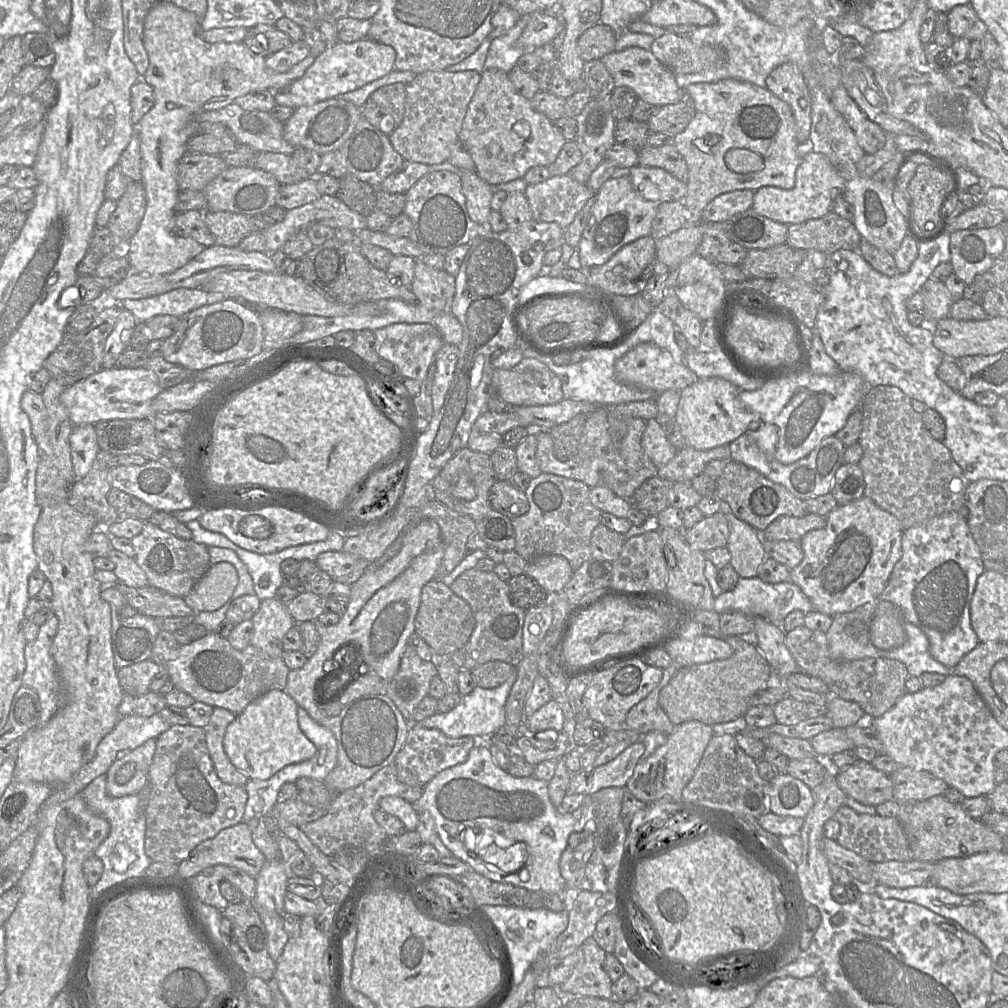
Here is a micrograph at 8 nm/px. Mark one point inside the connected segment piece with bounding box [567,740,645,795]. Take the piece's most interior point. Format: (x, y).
(616, 773)

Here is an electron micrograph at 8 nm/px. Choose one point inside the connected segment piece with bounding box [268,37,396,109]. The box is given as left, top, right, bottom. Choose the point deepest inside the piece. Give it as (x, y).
(344, 67)

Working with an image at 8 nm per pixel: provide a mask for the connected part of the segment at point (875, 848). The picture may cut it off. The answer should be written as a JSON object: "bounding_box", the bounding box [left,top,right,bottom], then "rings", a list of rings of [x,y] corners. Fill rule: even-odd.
{"bounding_box":[834,805,912,863],"rings":[[[842,805],[835,813],[834,819],[840,824],[840,833],[836,841],[842,847],[854,851],[869,861],[881,863],[912,859],[907,835],[896,817],[857,813],[849,806]]]}

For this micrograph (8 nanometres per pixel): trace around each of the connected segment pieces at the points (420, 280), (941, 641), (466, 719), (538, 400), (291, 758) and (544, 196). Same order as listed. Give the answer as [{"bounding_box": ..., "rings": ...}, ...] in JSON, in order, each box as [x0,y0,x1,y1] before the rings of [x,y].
[{"bounding_box":[412,259,455,312],"rings":[[[415,259],[412,290],[418,302],[428,309],[451,312],[455,295],[455,277],[445,269],[427,266],[422,259]]]},{"bounding_box":[879,511,984,668],"rings":[[[949,511],[903,531],[902,556],[895,564],[879,599],[895,604],[901,610],[905,622],[920,628],[927,636],[931,656],[943,665],[953,668],[980,643],[971,626],[970,603],[977,578],[984,571],[980,549],[966,518],[960,512]]]},{"bounding_box":[411,667,517,740],"rings":[[[517,667],[500,686],[489,689],[476,686],[471,693],[462,696],[461,701],[451,711],[447,713],[436,712],[418,723],[411,723],[411,726],[438,729],[451,738],[471,736],[477,740],[486,740],[506,724],[505,705],[511,688],[517,679]]]},{"bounding_box":[493,357,564,406],"rings":[[[523,357],[511,369],[494,369],[493,394],[512,406],[541,406],[556,404],[564,399],[560,378],[541,361]]]},{"bounding_box":[223,690,316,780],"rings":[[[271,690],[256,699],[227,726],[223,740],[224,751],[231,763],[249,780],[267,780],[287,765],[311,759],[316,746],[305,736],[298,723],[298,705],[284,690]]]},{"bounding_box":[524,174,593,229],"rings":[[[565,174],[528,184],[524,194],[533,220],[553,222],[566,229],[593,193],[587,184],[581,184]]]}]

